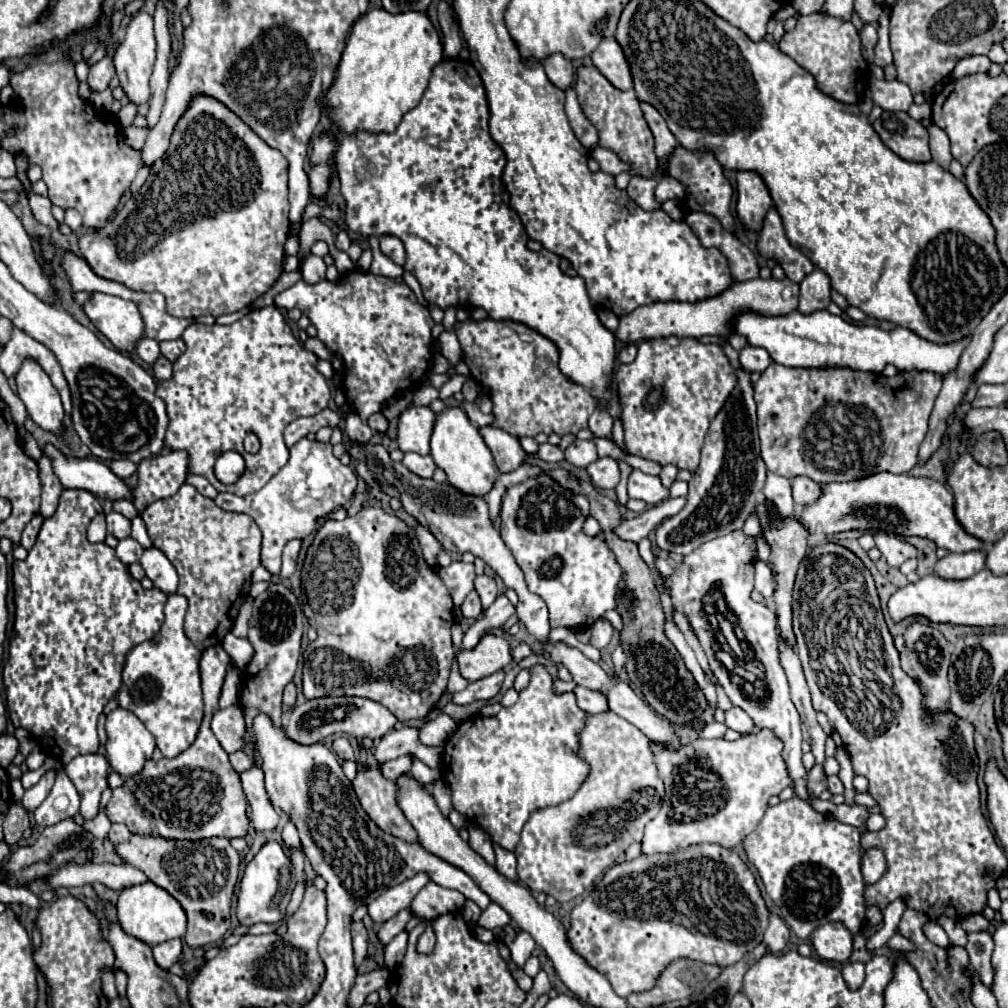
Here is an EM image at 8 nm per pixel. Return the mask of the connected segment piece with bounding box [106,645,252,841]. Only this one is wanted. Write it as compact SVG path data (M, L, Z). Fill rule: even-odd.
M214 645L212 649L206 649L202 653L200 659L200 675L202 675L202 691L204 691L204 721L202 727L198 731L196 741L178 757L174 759L160 759L156 761L148 761L144 765L144 769L134 775L128 777L124 781L122 787L112 791L112 799L106 805L106 815L112 823L124 823L130 833L152 833L152 835L162 835L166 839L210 839L210 837L246 837L250 833L250 817L246 813L246 799L242 793L242 785L240 785L240 777L238 773L232 769L226 751L220 747L218 739L214 737L212 729L210 729L210 719L218 709L218 695L224 683L224 675L226 675L226 667L228 667L230 657L226 655L226 651L220 645Z

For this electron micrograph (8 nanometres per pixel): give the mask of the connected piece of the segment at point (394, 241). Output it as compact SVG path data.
M384 235L380 237L380 251L384 255L388 255L394 263L398 265L404 265L406 261L406 253L404 253L404 243L398 239L398 237L392 237L392 235Z

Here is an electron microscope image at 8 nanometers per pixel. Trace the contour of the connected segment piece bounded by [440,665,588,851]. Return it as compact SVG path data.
M542 665L530 667L530 673L530 685L520 691L520 699L512 707L504 707L494 717L472 715L458 725L456 733L444 747L444 759L440 767L440 773L450 787L454 809L482 827L490 835L492 843L508 851L516 849L520 841L520 829L526 825L530 813L570 799L588 775L586 761L576 755L578 731L584 727L586 713L576 705L572 693L552 693L552 677Z

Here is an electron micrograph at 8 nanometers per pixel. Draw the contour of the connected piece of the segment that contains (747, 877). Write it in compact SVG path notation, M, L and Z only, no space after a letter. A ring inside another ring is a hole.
M690 845L688 849L680 849L676 853L670 855L640 855L634 861L624 861L620 865L614 865L606 871L606 875L596 883L596 887L590 891L590 895L572 909L570 915L570 931L568 931L568 939L572 943L572 947L600 973L604 973L608 977L608 981L612 983L612 989L620 995L620 997L628 997L634 991L646 991L656 983L656 977L666 969L666 965L674 959L694 959L694 961L708 961L710 965L718 965L718 967L730 967L738 961L744 959L744 955L748 951L752 951L758 943L762 943L762 935L764 929L768 927L768 907L756 887L754 875L752 871L746 867L746 863L732 851L732 849L724 849L720 845Z

